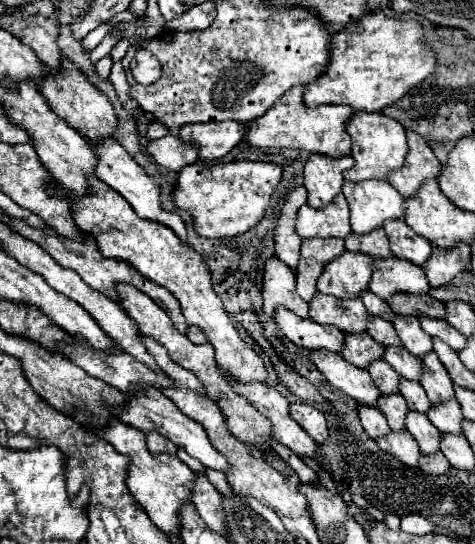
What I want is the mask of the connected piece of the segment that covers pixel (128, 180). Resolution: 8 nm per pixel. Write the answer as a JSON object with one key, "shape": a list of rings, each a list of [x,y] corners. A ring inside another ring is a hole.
{"shape":[[[108,139],[108,143],[104,143],[104,147],[96,147],[96,155],[98,155],[98,165],[96,165],[96,177],[102,179],[106,185],[110,185],[114,191],[118,191],[130,205],[132,209],[140,215],[140,217],[148,217],[152,221],[158,221],[162,225],[168,225],[182,243],[188,243],[186,239],[186,223],[178,213],[166,211],[160,203],[160,187],[158,183],[134,161],[132,155],[128,155],[128,151],[124,151],[124,147],[116,141],[116,139]]]}

